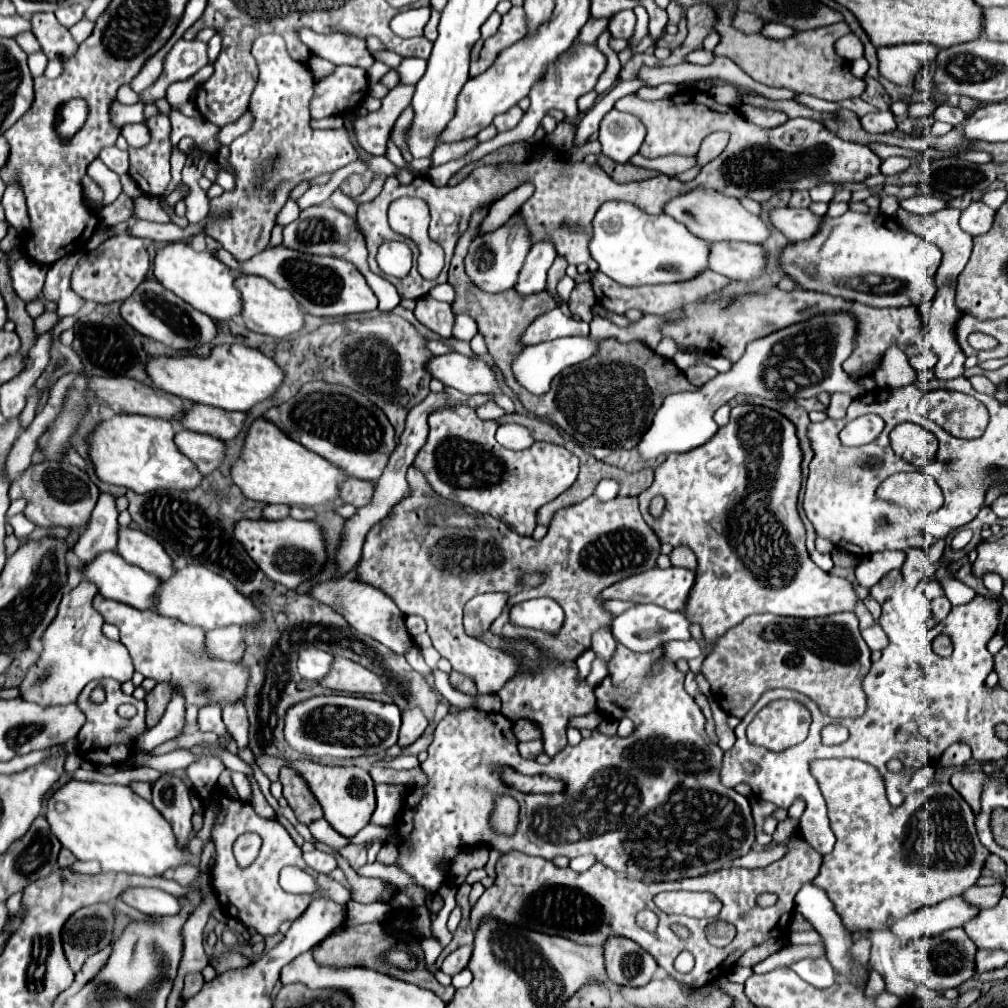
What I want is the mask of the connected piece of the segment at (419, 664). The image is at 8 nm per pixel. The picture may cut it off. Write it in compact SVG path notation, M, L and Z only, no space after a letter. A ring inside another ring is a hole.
M412 644L412 648L410 648L410 652L406 654L406 660L408 660L408 664L417 672L422 674L422 676L428 676L428 674L432 674L432 670L426 665L421 653L420 648L417 644Z

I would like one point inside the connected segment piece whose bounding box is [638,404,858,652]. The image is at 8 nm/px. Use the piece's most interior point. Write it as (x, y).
(732, 501)

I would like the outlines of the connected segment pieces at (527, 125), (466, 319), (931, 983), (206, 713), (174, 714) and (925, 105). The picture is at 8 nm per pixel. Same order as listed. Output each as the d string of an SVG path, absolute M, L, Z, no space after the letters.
M574 40L572 46L570 46L566 52L562 52L552 64L546 64L540 80L532 86L532 90L530 90L530 94L528 94L528 98L530 98L529 109L524 113L524 116L514 130L500 132L496 138L478 144L476 148L472 148L466 156L462 156L462 158L458 158L458 160L450 160L450 162L440 164L440 166L432 166L432 168L428 170L428 180L430 180L432 184L448 184L448 180L452 178L452 174L456 174L456 172L462 170L464 166L472 164L474 160L480 160L482 156L486 156L486 154L502 148L504 144L526 142L537 130L542 119L542 110L545 110L545 106L562 110L568 118L578 118L580 112L578 112L576 100L578 100L582 94L594 90L594 86L596 86L600 74L604 72L604 68L606 68L606 56L598 50L596 44L582 44L580 40Z
M456 316L454 324L454 338L458 340L472 340L478 334L478 324L470 316Z
M952 928L938 936L924 936L906 946L902 954L896 954L894 964L896 972L902 978L910 978L926 988L942 990L942 988L956 988L970 980L976 972L976 944L964 932L964 928Z
M208 704L198 712L198 728L200 732L214 732L216 736L228 736L228 730L220 718L220 704Z
M174 692L168 708L166 708L166 714L162 716L162 720L146 730L140 740L136 742L136 748L142 750L142 752L152 752L156 746L160 746L162 742L166 740L174 740L180 736L182 728L184 728L184 698L180 692Z
M922 100L922 102L912 102L908 106L906 118L924 118L924 116L932 116L936 104L932 100Z

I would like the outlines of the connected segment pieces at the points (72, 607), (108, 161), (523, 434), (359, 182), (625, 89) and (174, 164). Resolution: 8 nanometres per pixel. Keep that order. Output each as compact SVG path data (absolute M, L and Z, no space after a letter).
M86 580L80 582L70 594L60 602L58 614L42 636L44 650L40 658L28 668L28 674L20 682L20 698L36 702L40 706L56 706L76 702L80 690L98 678L114 678L126 682L134 674L134 664L122 642L112 642L102 634L102 616L92 608L92 598L96 596L96 586Z
M112 146L112 148L104 148L104 150L100 152L100 160L102 160L102 162L104 162L112 172L116 172L118 176L126 174L128 168L130 168L128 152L118 150L116 146Z
M504 424L504 426L500 426L498 432L496 432L496 440L504 448L512 448L512 450L528 448L534 442L530 430L520 426L520 424Z
M354 174L354 176L350 176L348 180L344 180L344 182L340 184L340 190L342 190L342 194L346 194L346 196L350 196L350 198L356 198L356 196L360 196L360 194L366 190L364 178L358 176L358 174Z
M632 80L632 84L634 84L634 86L614 86L608 94L604 94L604 98L602 98L600 102L596 102L596 104L592 106L592 110L586 112L586 116L584 116L584 118L580 120L580 124L576 126L574 146L584 146L584 144L588 142L590 134L598 130L600 120L604 118L604 114L606 114L608 110L614 108L614 102L616 102L616 100L620 100L620 98L626 96L626 94L634 94L636 90L640 90L640 88L646 86L646 84L640 82L640 80Z
M173 147L170 164L172 180L168 186L168 190L164 192L164 196L168 196L180 182L182 182L182 169L185 165L187 155L183 154L177 147Z

